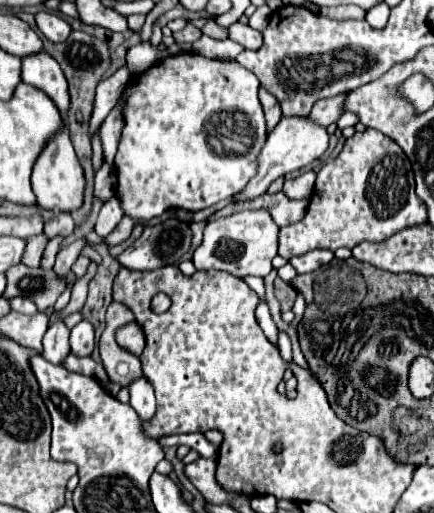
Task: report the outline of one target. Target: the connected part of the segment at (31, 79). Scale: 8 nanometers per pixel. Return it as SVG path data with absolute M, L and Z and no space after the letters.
M47 52L25 56L21 78L25 84L43 90L57 104L61 116L65 118L65 112L69 110L69 90L67 80L53 56L49 56Z

